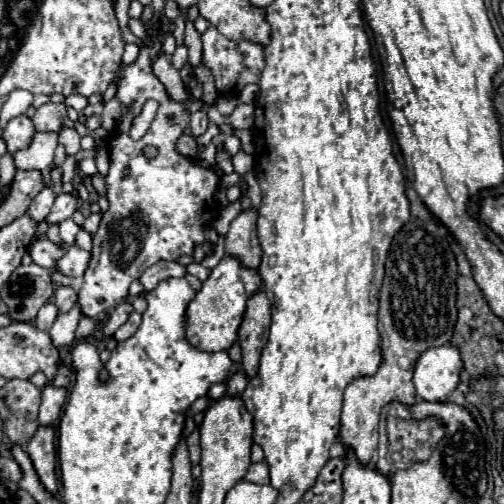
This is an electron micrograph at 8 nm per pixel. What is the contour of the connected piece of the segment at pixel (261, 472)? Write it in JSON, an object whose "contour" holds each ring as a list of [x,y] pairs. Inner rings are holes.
{"contour":[[[266,462],[250,464],[244,480],[254,482],[254,484],[268,484],[268,482],[270,482],[270,478],[268,478],[268,464],[266,464]]]}

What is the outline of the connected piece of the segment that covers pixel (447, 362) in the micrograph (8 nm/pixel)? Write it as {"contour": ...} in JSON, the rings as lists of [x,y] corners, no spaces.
{"contour":[[[444,344],[426,350],[414,364],[414,388],[426,402],[444,402],[458,386],[462,360],[458,348]]]}

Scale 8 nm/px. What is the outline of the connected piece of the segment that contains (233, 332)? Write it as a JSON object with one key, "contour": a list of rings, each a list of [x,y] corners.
{"contour":[[[226,256],[208,276],[206,282],[202,282],[202,288],[196,292],[192,302],[186,308],[186,340],[204,352],[218,352],[218,350],[228,350],[236,338],[238,338],[238,326],[242,322],[244,310],[246,310],[246,300],[260,290],[260,276],[256,270],[242,268],[240,262],[232,256]]]}

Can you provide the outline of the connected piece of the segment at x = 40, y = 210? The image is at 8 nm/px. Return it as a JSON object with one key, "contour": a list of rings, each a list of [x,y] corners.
{"contour":[[[44,188],[44,190],[32,200],[28,214],[30,214],[36,222],[42,222],[42,220],[48,216],[48,212],[50,212],[50,208],[52,208],[52,204],[54,204],[54,198],[56,198],[54,190],[52,190],[52,188]]]}

